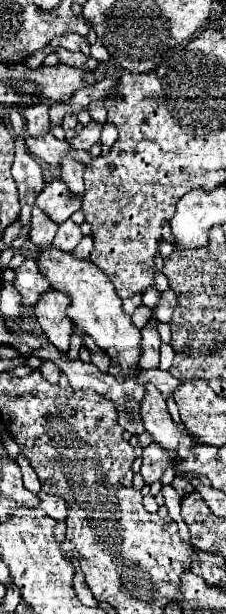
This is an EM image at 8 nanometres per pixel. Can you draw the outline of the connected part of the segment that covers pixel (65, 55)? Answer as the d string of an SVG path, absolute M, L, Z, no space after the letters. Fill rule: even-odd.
M58 49L56 53L60 55L60 63L66 63L66 65L70 65L70 67L90 69L90 67L88 67L88 55L80 53L80 51L66 51L66 49Z

